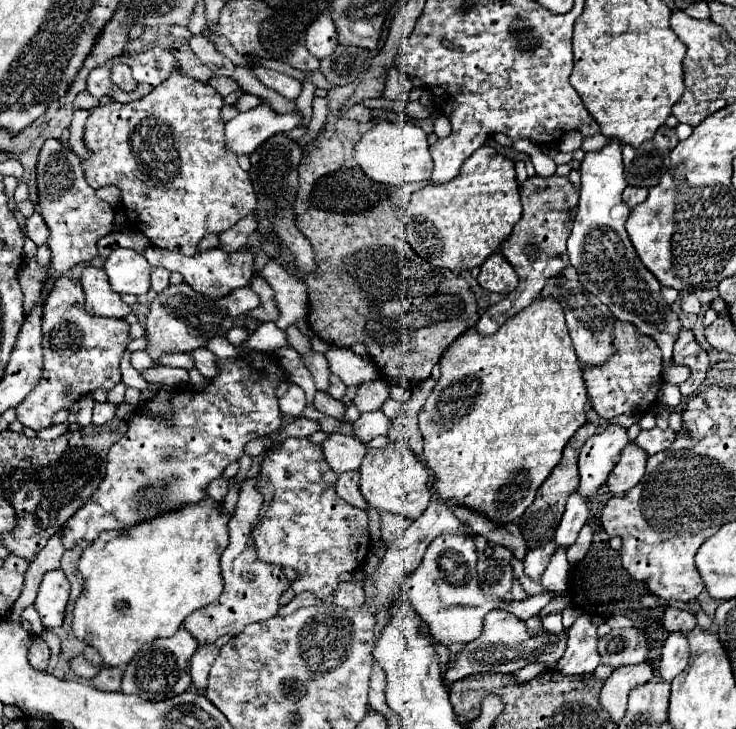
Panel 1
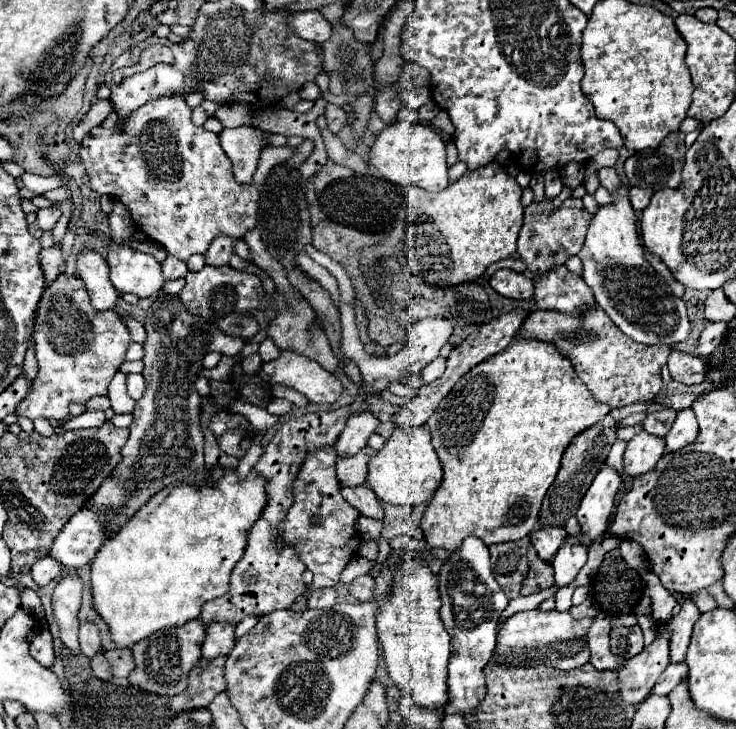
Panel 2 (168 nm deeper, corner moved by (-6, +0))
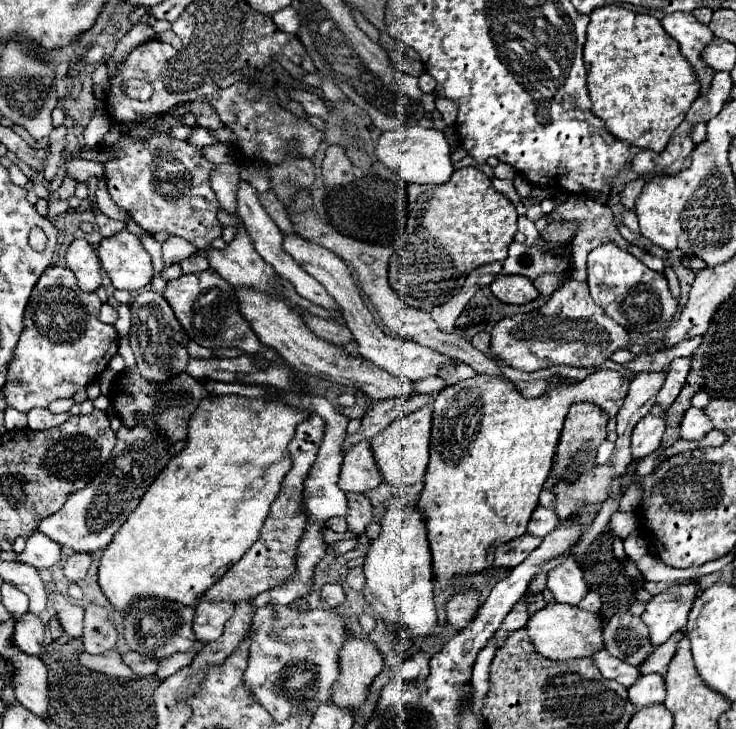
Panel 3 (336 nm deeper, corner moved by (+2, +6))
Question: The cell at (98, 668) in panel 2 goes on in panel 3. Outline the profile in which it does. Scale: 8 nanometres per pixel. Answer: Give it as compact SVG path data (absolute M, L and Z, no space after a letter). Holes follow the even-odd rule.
M88 603L84 617L84 635L82 635L86 653L92 655L104 653L116 645L116 639L118 633L112 619L108 617L108 611L98 603Z

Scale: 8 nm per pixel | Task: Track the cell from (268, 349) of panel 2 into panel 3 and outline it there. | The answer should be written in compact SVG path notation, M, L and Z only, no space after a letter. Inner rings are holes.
M212 269L194 275L182 275L174 281L168 281L164 289L164 299L170 303L176 319L182 323L186 335L192 341L196 341L206 349L232 347L242 349L244 353L258 353L264 345L250 329L250 325L244 323L234 295L236 295L234 287L220 275L216 275L216 271Z

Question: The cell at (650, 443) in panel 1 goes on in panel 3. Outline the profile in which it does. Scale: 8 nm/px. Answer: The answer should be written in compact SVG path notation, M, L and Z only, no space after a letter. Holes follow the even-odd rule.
M692 407L684 419L682 419L682 425L680 425L680 433L682 433L682 439L702 439L706 437L710 431L712 431L712 421L704 415L702 409L696 409Z

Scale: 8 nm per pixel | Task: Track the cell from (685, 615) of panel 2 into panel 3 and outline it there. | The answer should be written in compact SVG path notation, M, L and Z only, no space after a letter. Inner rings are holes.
M676 633L676 635L672 635L664 645L660 645L660 647L644 661L644 665L640 667L640 673L642 673L642 675L658 673L658 675L664 677L664 675L666 675L666 669L668 669L668 663L670 663L670 659L674 657L674 651L676 651L676 645L678 645L680 637L682 637L682 633Z

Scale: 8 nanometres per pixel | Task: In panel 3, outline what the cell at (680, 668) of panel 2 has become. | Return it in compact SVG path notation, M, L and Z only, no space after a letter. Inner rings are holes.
M642 675L636 685L630 687L628 699L636 709L664 703L664 679L660 675Z

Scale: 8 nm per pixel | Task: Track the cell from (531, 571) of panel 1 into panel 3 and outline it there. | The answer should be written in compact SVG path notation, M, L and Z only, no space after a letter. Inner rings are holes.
M538 505L532 513L532 519L528 523L528 535L534 535L534 537L544 537L548 535L550 531L554 531L558 527L558 517L554 513L554 509L548 509L548 507L542 507Z

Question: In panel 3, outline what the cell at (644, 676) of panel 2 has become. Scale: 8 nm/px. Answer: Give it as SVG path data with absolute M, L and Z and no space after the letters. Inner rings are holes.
M686 583L672 585L648 601L646 611L642 613L642 621L650 629L650 639L654 647L660 647L668 641L670 635L684 629L696 595L698 587L694 583Z

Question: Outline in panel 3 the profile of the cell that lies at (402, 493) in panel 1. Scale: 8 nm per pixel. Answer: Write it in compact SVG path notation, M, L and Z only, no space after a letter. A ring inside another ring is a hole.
M422 407L412 415L402 415L370 441L380 473L388 483L396 487L406 487L424 479L430 451L430 429L432 429L432 407Z

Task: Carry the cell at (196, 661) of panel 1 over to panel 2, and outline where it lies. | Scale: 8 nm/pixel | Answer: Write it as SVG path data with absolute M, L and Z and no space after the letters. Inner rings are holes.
M214 623L206 629L206 641L202 645L204 659L216 659L228 655L234 647L234 627L228 623Z

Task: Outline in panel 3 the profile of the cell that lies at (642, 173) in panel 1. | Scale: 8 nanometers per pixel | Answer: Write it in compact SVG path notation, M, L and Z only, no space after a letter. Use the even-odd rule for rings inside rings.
M682 123L670 137L666 149L662 153L656 151L640 151L634 161L632 161L632 169L638 175L676 175L684 169L690 167L692 163L692 151L696 147L696 143L692 143L692 139L686 135L686 129L690 129L688 123Z

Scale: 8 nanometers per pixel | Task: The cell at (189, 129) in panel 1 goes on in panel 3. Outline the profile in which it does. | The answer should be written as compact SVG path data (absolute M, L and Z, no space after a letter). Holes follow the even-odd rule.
M166 131L138 143L128 135L112 149L118 157L106 163L108 193L126 215L146 233L156 235L168 231L192 241L198 249L208 247L222 233L216 217L218 199L210 189L212 163L202 155L202 149L180 139L172 139Z

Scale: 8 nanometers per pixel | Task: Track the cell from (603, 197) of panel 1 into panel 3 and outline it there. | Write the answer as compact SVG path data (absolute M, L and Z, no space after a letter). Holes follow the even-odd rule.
M606 243L590 251L588 285L594 303L600 305L616 323L630 331L652 333L656 329L664 329L678 309L678 301L672 297L666 277L648 269L632 253L622 251L614 243Z

